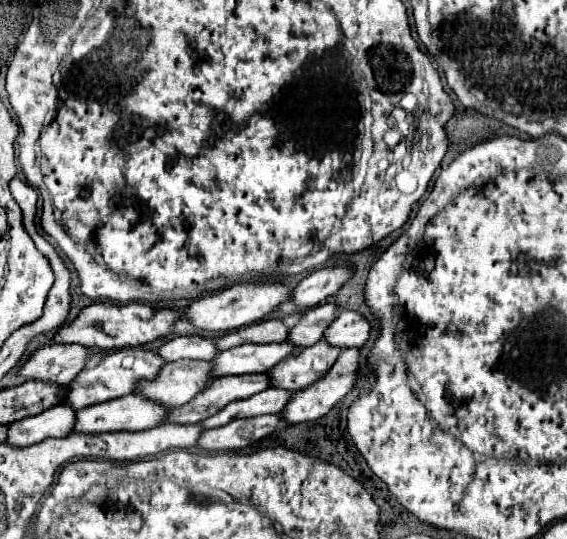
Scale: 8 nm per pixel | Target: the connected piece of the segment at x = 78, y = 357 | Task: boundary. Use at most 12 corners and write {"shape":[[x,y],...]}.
{"shape":[[55,343],[19,369],[23,379],[69,385],[89,349]]}

